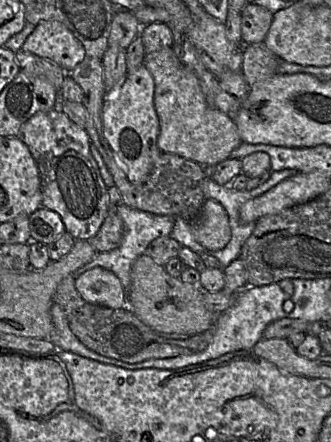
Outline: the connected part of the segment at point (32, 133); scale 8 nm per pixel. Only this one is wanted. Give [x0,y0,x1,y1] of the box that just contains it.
[17,106,110,240]

